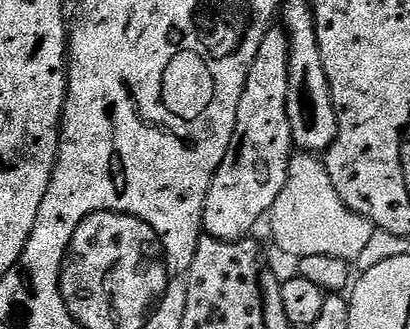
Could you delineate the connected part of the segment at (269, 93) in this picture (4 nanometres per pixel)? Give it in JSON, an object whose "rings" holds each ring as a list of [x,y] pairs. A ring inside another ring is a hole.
{"rings":[[[271,27],[265,32],[263,43],[259,43],[259,55],[251,63],[247,83],[237,108],[237,136],[219,171],[213,177],[207,191],[205,210],[201,216],[203,229],[208,236],[220,241],[240,241],[248,238],[257,225],[257,220],[269,213],[288,179],[289,160],[295,153],[291,123],[287,119],[287,73],[289,71],[289,38],[284,30]]]}

